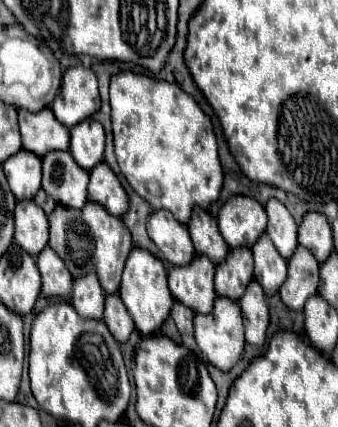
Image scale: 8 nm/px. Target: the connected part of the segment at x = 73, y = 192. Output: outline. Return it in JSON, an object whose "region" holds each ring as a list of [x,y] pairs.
{"region":[[[49,151],[43,157],[43,189],[59,205],[81,209],[87,201],[89,173],[81,169],[69,151]]]}

